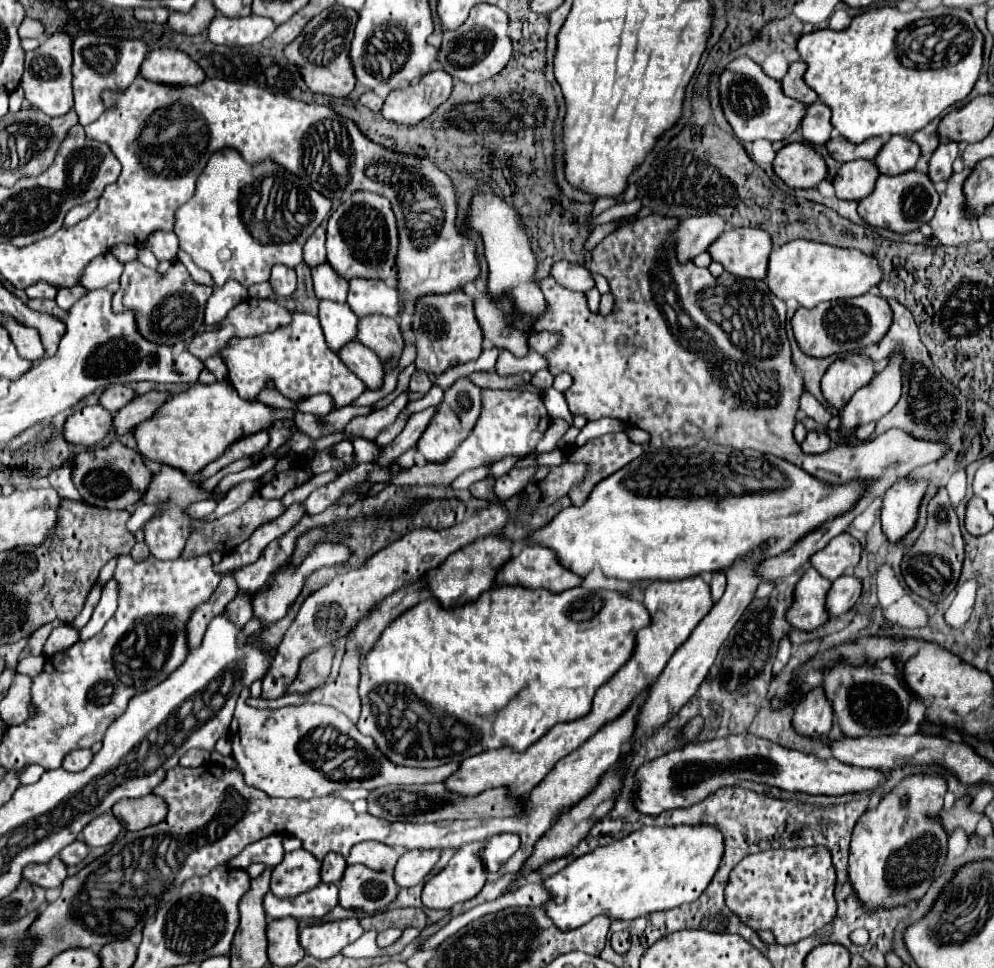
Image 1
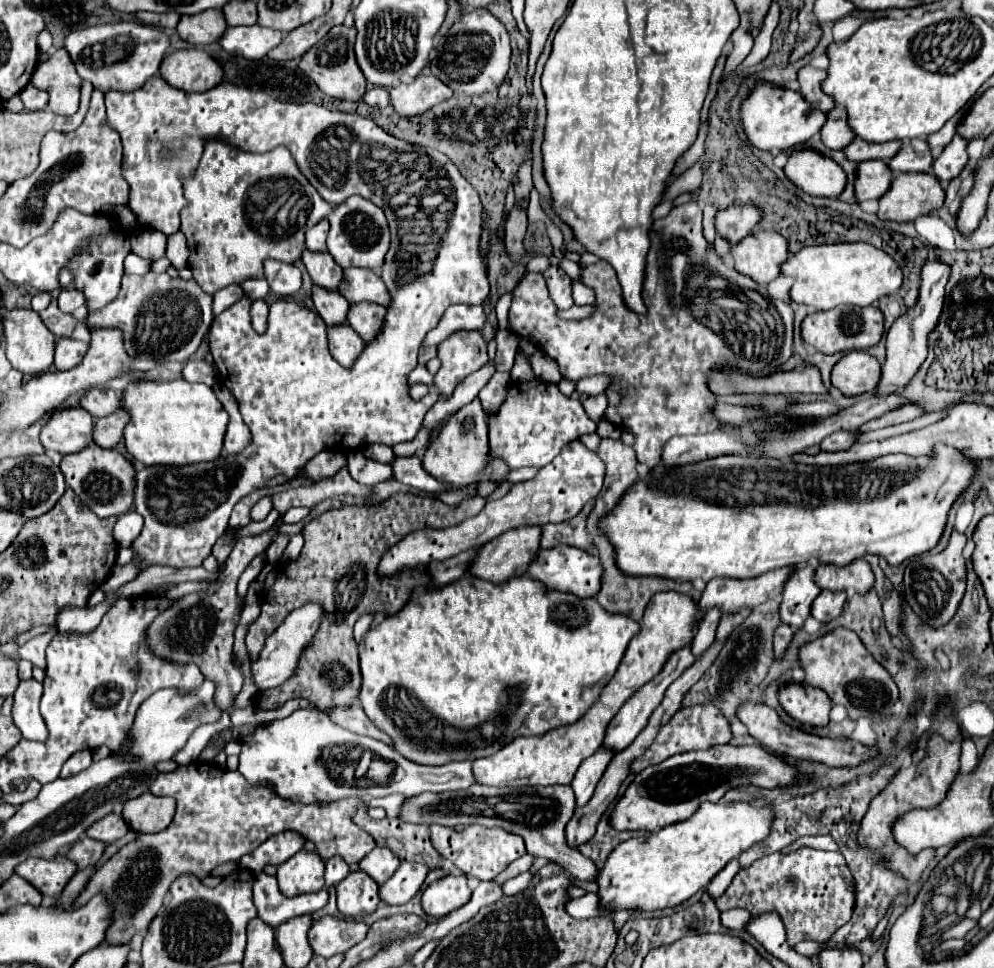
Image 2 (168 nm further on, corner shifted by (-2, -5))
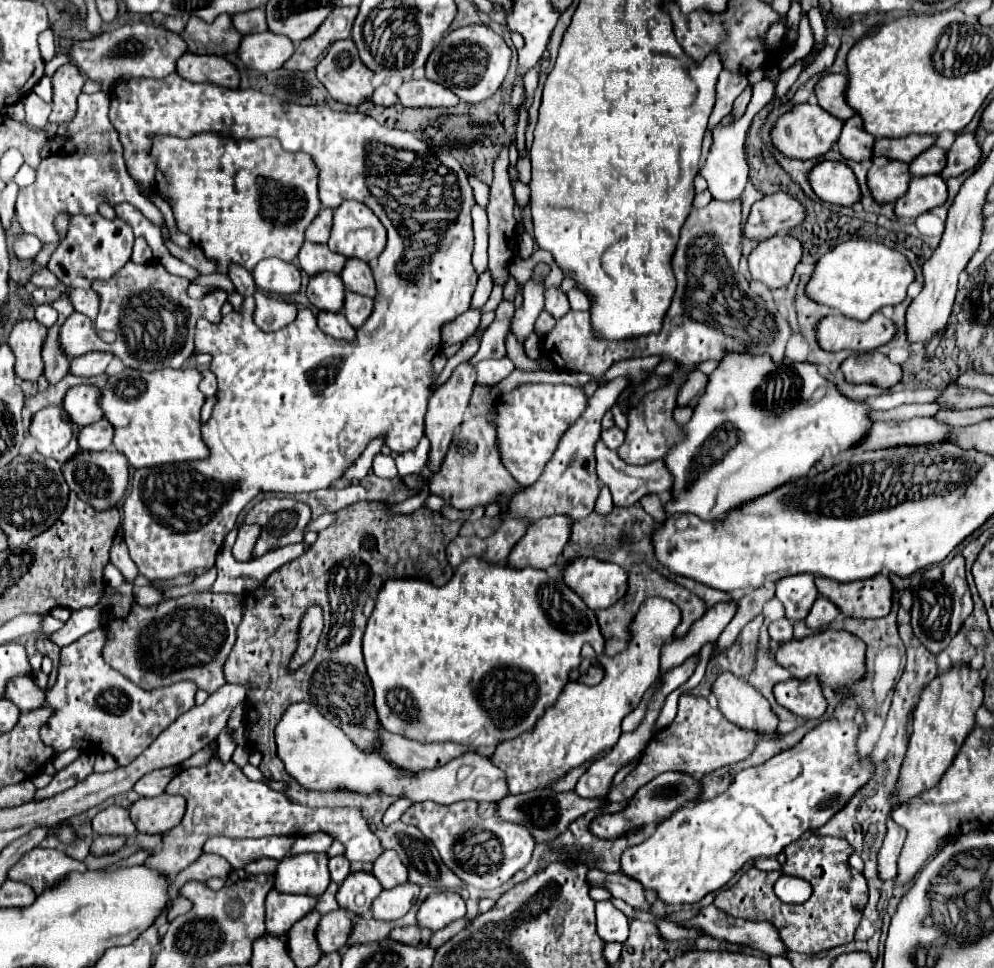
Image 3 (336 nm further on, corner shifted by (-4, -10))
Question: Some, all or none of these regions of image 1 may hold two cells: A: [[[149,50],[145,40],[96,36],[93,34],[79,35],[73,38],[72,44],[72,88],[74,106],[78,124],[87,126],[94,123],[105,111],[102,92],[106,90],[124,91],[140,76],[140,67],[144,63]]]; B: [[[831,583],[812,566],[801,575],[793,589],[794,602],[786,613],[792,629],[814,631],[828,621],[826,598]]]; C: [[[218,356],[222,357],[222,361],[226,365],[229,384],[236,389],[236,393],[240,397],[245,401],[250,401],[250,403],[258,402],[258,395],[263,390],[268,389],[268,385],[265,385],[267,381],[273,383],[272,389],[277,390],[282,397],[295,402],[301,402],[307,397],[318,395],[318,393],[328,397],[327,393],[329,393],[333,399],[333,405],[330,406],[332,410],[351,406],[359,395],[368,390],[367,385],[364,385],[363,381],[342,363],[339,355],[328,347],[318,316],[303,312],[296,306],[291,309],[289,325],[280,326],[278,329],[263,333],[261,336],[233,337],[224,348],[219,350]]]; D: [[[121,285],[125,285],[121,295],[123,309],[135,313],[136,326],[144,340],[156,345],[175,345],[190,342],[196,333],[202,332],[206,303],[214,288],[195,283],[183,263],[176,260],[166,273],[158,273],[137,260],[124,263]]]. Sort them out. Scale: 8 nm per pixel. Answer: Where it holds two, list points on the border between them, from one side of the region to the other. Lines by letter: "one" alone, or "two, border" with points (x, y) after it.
A: one
B: one
C: one
D: one

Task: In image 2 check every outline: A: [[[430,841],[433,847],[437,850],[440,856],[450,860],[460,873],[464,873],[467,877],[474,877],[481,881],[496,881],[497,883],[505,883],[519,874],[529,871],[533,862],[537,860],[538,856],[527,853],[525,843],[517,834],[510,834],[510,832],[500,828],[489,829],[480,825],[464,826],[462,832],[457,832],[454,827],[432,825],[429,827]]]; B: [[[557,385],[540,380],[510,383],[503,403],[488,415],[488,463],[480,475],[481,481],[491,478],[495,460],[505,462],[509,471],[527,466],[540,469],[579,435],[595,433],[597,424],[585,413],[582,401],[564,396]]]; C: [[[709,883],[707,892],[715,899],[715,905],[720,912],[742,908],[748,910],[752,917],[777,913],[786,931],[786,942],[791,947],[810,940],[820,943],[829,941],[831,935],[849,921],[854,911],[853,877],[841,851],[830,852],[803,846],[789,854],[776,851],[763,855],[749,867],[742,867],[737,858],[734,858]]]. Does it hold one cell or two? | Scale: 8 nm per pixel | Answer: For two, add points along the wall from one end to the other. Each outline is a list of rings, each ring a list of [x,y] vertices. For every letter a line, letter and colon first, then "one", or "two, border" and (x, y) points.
A: two, border (526, 853), (514, 859), (494, 880)
B: one
C: two, border (742, 867), (733, 876), (724, 891), (715, 899)

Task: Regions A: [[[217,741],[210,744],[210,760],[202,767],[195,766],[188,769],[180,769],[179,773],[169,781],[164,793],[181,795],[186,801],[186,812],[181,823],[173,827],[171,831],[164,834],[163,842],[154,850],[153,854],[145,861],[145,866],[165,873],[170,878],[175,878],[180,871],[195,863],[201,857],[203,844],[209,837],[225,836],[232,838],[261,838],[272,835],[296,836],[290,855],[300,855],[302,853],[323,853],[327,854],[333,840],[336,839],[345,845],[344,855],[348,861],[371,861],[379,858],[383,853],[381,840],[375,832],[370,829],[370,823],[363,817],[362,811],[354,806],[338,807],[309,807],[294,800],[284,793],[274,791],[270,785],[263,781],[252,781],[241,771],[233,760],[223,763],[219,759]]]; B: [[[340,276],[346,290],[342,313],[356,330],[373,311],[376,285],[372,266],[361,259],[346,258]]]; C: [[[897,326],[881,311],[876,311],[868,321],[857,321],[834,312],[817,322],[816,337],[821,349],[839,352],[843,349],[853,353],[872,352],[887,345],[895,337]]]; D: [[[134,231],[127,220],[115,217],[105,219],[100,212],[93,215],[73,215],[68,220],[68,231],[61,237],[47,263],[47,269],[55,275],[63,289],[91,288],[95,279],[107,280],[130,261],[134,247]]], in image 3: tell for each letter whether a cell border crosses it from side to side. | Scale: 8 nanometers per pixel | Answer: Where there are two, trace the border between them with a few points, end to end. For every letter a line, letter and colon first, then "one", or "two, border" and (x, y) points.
A: two, border (296, 836), (323, 831), (328, 832), (334, 838)
B: two, border (346, 290), (352, 290), (373, 298)
C: one
D: one

